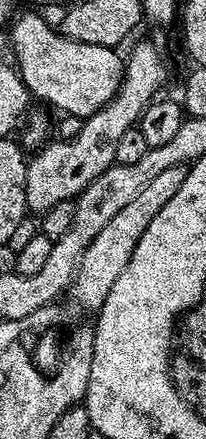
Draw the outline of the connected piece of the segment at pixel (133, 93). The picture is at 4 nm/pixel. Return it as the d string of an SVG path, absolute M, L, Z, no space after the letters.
M140 43L126 55L124 76L116 96L98 113L84 120L82 129L69 139L57 138L56 143L48 141L39 148L36 156L28 159L26 169L26 205L29 212L43 213L54 209L60 201L75 200L90 181L116 163L118 140L126 134L126 129L137 126L140 114L161 94L160 86L168 71L164 68L164 55L156 43Z

